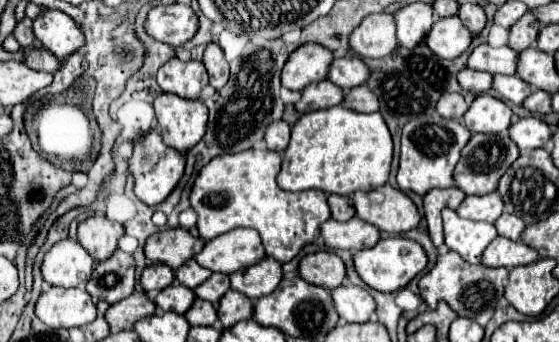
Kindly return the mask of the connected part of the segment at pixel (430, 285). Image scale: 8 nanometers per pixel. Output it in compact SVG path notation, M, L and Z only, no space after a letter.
M450 250L446 254L438 256L436 266L420 278L418 288L420 288L420 296L424 298L424 302L430 308L436 308L436 304L440 300L444 300L452 306L452 310L456 310L458 316L472 318L472 320L478 320L478 322L486 322L494 314L494 306L504 294L506 280L508 280L506 268L488 268L488 266L482 266L482 264L472 266L466 260L462 260L460 254Z

